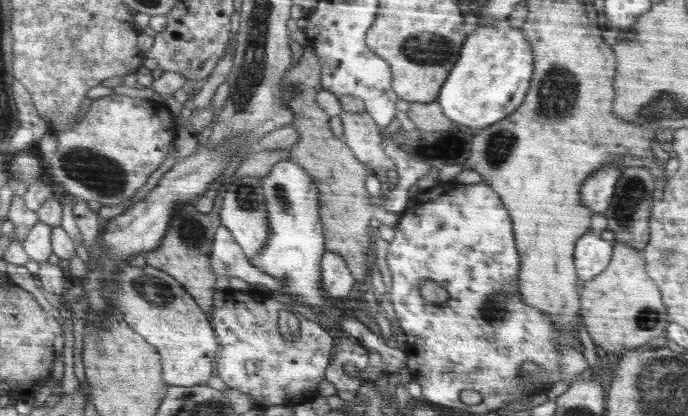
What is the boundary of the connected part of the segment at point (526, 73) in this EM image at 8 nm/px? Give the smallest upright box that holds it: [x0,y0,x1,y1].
[438,21,534,129]

